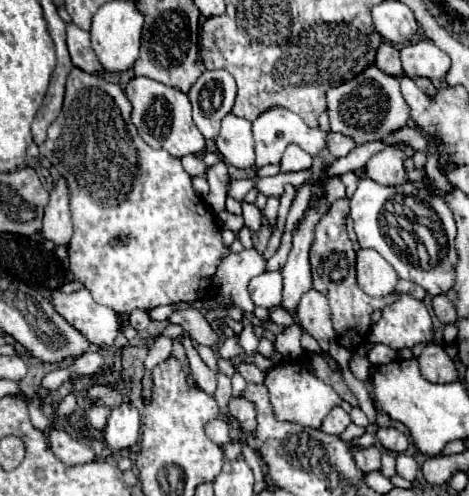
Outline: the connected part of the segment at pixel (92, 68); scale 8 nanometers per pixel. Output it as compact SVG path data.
M72 22L66 24L66 44L68 44L68 52L70 52L74 66L78 66L84 72L100 72L102 70L96 54L92 52L90 34L86 30L78 28Z

